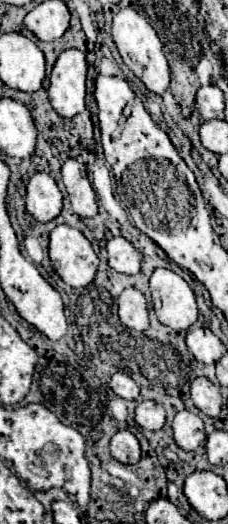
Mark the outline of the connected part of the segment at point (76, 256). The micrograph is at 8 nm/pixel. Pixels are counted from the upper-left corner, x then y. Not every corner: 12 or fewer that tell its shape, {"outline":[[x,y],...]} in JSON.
{"outline":[[68,224],[50,232],[50,262],[72,288],[94,282],[90,240]]}

